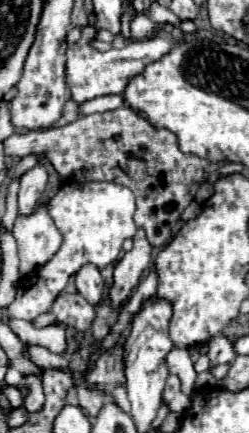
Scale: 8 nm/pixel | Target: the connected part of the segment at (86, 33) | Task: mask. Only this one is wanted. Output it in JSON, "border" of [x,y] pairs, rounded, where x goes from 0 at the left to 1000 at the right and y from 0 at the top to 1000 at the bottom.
{"border":[[[349,55],[325,65],[325,88],[269,115],[269,143],[261,143],[261,185],[285,212],[285,226],[301,236],[341,236],[382,222],[414,217],[494,217],[494,203],[510,199],[510,185],[526,176],[550,176],[574,166],[574,157],[622,139],[639,139],[655,125],[671,125],[703,92],[695,88],[614,88],[534,97],[494,111],[442,113],[438,120],[398,120],[365,106],[365,97],[390,83],[390,65]]]}

